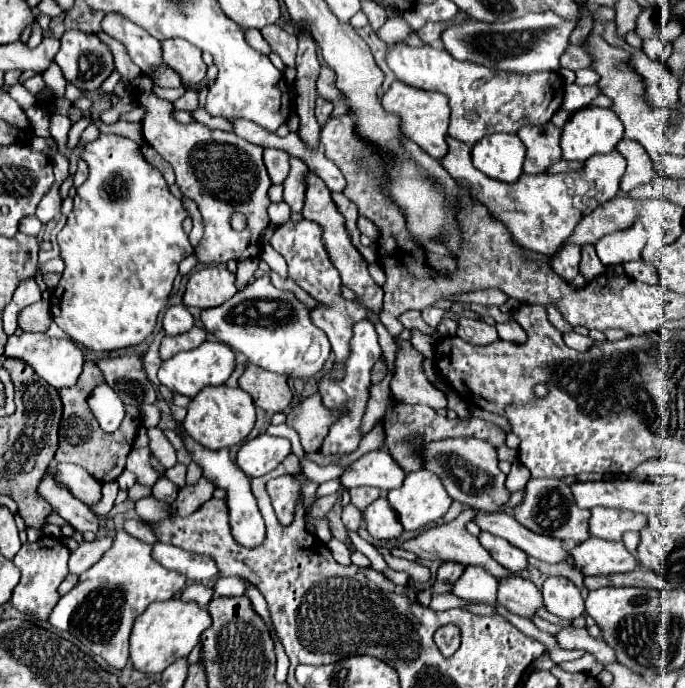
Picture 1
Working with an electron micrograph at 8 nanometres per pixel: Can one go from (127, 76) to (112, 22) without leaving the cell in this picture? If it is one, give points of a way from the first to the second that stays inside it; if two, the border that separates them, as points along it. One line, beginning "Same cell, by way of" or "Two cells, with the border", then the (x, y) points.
Two cells, with the border (102, 31), (124, 44), (128, 56), (130, 56), (136, 66), (140, 67), (143, 74)

